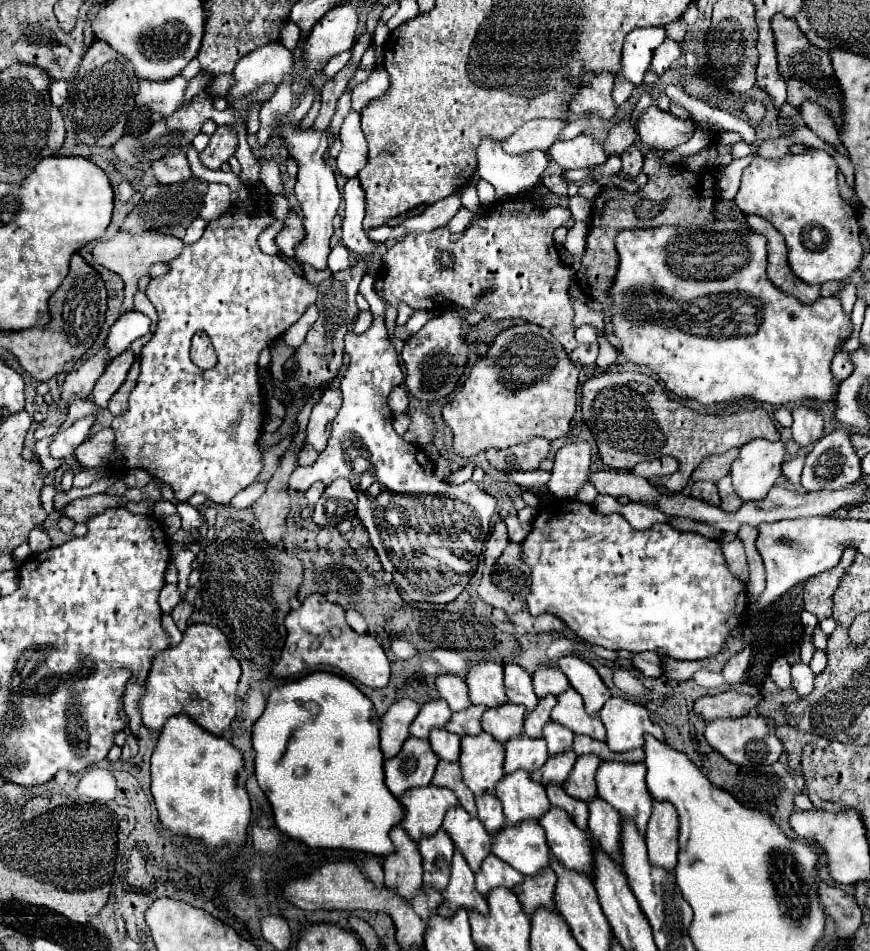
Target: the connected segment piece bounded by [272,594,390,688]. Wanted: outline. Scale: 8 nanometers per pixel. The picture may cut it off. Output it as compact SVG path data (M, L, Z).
M310 594L310 596L306 596L304 602L302 602L302 606L298 610L292 610L288 614L288 618L284 620L284 626L286 626L288 636L286 636L286 644L284 644L280 662L274 666L272 676L276 676L276 678L288 678L288 676L294 676L294 674L298 674L298 672L302 672L306 668L314 668L314 666L334 666L334 668L342 670L346 676L356 678L364 686L384 688L388 684L388 680L390 680L390 662L388 662L384 650L380 648L380 644L370 634L356 634L346 624L344 608L338 606L338 604L328 602L324 598L324 594Z

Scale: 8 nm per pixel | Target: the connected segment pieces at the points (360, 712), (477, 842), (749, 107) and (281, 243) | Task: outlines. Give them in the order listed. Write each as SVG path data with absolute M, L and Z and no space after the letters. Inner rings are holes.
M312 672L300 680L292 680L292 682L286 682L282 686L274 688L268 696L268 704L266 704L264 714L254 722L252 744L256 750L258 786L262 788L262 792L266 794L266 798L272 804L274 820L276 820L276 826L280 832L284 832L296 840L302 840L310 848L346 848L346 850L370 852L376 856L386 856L386 854L394 852L394 846L392 846L388 832L392 826L400 824L400 820L404 818L404 810L402 810L400 802L396 800L396 796L392 796L392 792L384 784L384 768L382 768L384 756L380 750L380 736L378 736L378 722L376 722L374 706L350 680L336 676L336 674L330 674L330 672Z
M452 806L448 808L442 826L454 840L454 846L464 854L470 868L478 872L480 862L490 854L492 846L492 836L484 830L482 822L466 814L462 806Z
M748 100L748 102L744 102L742 110L746 112L748 120L752 120L752 122L760 122L764 118L764 114L766 114L766 108L764 108L764 104L760 100Z
M290 212L288 220L284 222L286 226L282 228L282 232L276 238L276 246L280 248L280 252L284 252L288 258L296 256L296 242L300 242L300 236L304 236L304 226L302 226L302 218L296 212Z

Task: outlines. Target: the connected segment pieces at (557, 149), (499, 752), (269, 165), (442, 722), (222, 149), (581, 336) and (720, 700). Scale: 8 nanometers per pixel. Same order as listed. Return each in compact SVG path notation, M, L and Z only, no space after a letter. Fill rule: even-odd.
M580 134L578 138L568 142L554 142L548 152L562 170L602 166L608 158L604 156L600 142L588 134Z
M490 734L462 738L460 766L464 784L476 794L494 794L496 782L504 776L504 744L496 742Z
M260 160L260 180L266 184L266 188L272 194L284 196L284 186L280 178L280 168L274 160Z
M442 698L426 702L420 708L418 716L414 718L414 722L410 726L410 734L416 736L416 738L424 738L426 740L428 734L430 734L430 730L432 728L444 728L450 716L452 716L452 712L450 712L448 704Z
M218 126L210 138L210 144L204 152L200 152L200 160L204 166L218 170L230 156L234 156L238 148L238 136L234 126Z
M580 326L576 330L576 340L578 342L598 342L598 332L592 326Z
M736 690L720 692L716 696L702 696L694 702L694 712L698 718L710 722L716 718L738 718L748 716L758 704L758 698L738 694Z

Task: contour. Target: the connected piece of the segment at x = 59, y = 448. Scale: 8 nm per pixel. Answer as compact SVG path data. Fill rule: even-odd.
M88 414L88 416L80 418L80 420L76 420L70 428L58 432L58 434L54 436L52 444L50 444L50 454L52 454L52 458L60 458L60 460L62 460L62 458L68 458L70 454L74 454L76 446L78 446L80 442L84 442L86 436L90 434L92 424L94 424L94 416Z

